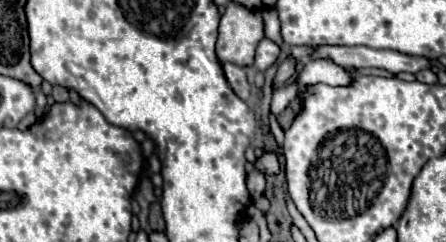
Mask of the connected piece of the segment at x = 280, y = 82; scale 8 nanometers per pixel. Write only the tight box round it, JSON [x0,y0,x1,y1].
[272,57,296,89]

